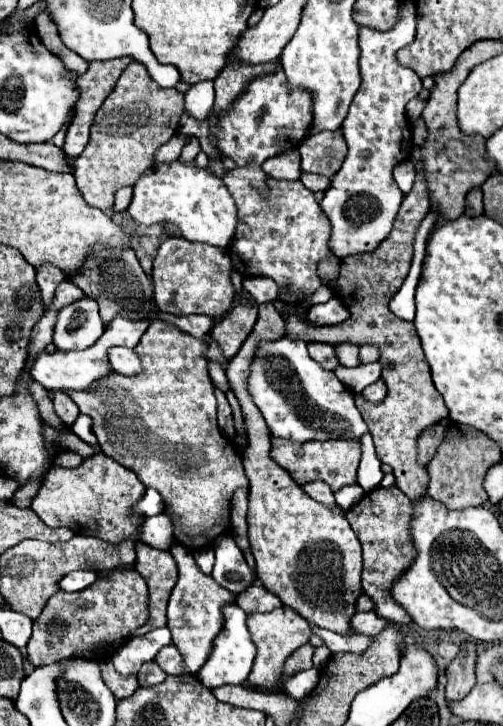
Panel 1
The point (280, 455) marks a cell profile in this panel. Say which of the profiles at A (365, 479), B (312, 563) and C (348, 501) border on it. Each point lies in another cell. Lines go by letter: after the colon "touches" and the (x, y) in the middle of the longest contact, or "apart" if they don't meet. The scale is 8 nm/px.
A: touches (359, 461)
B: touches (280, 465)
C: touches (345, 485)

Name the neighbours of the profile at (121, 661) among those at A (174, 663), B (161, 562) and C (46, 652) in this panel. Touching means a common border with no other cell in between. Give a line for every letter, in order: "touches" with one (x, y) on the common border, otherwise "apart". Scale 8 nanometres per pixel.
A: touches (161, 648)
B: touches (149, 631)
C: touches (121, 645)

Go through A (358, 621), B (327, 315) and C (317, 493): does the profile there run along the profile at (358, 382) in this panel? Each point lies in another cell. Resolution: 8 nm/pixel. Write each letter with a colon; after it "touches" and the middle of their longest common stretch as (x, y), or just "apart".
A: apart
B: apart
C: apart

